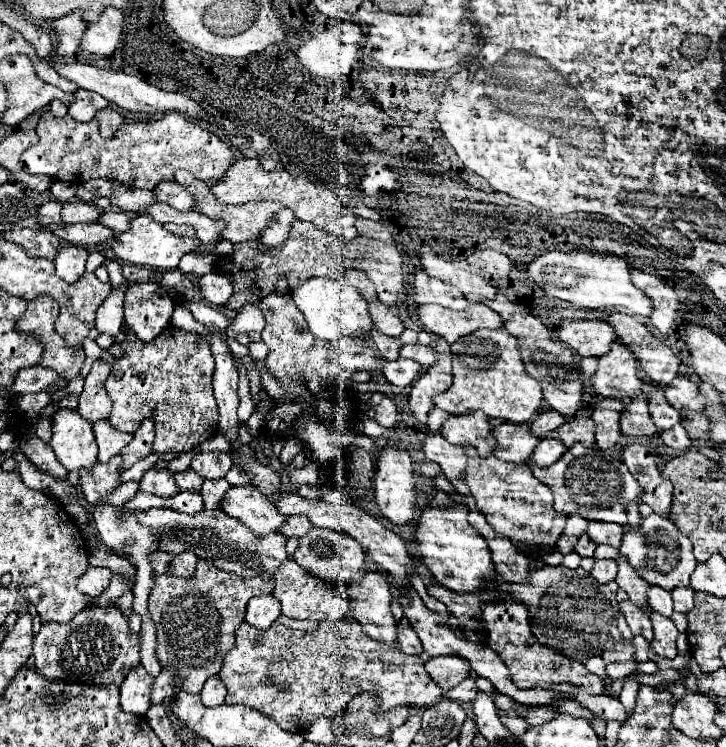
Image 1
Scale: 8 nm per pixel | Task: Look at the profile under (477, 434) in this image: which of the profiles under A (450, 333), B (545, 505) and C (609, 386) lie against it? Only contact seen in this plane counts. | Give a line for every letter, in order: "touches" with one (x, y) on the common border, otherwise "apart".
A: apart
B: touches (484, 456)
C: apart

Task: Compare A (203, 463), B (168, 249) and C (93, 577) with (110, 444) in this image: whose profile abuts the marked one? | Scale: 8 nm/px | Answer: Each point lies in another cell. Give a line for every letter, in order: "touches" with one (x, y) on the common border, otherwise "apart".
A: apart
B: apart
C: apart

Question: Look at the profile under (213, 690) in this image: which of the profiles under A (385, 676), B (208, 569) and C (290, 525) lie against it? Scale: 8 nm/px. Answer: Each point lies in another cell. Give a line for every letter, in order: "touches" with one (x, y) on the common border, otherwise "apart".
A: touches (224, 686)
B: touches (206, 681)
C: apart

